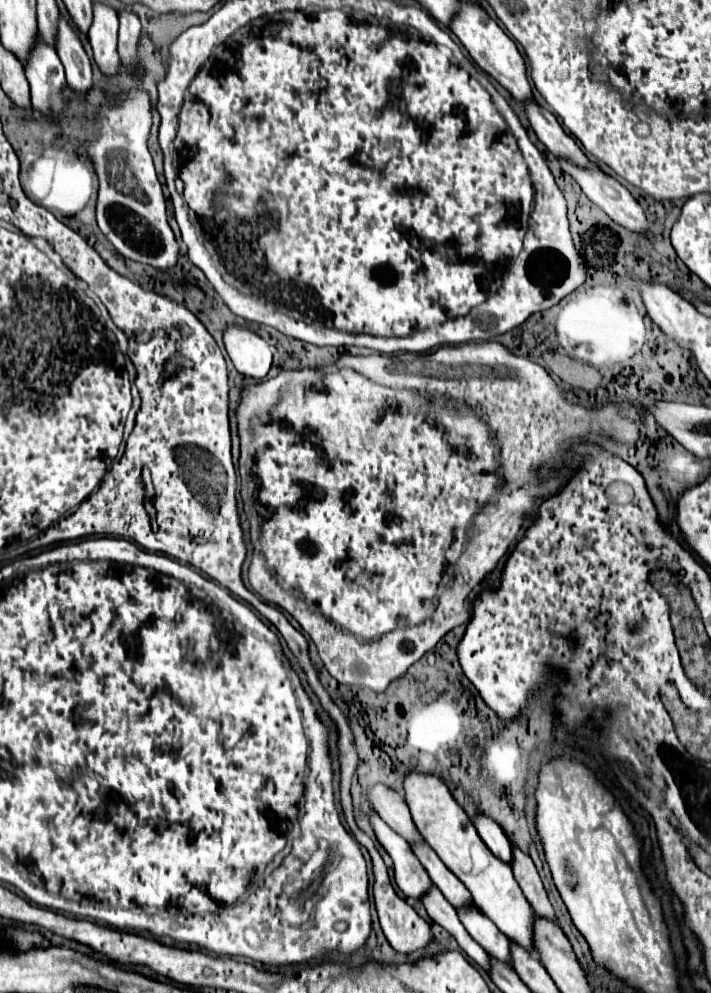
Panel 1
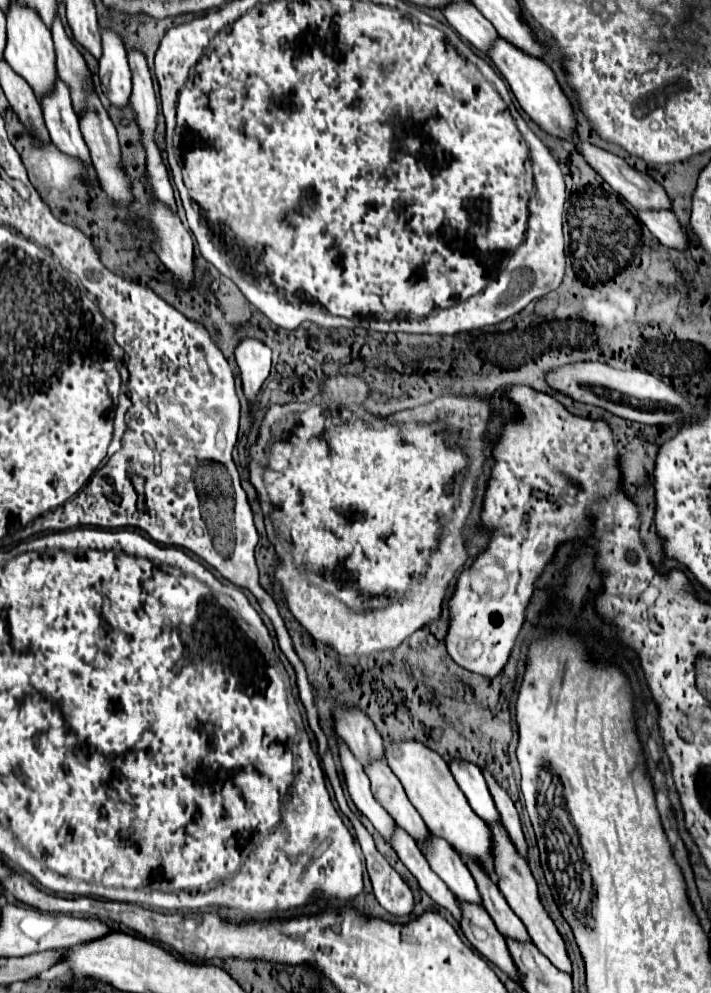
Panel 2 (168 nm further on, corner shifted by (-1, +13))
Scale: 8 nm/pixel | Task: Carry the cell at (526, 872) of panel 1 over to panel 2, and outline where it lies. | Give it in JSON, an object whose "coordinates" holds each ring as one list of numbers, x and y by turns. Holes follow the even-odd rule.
{"coordinates":[[482,768,484,776,486,776,486,782,488,782,488,788,490,788,490,794,496,802,496,808,500,812,500,818,502,818,502,826,506,830,506,834,510,836,510,842,516,846,516,852,520,856,524,856,528,860,528,844,526,844,526,838,522,834,522,826,520,826,520,818,518,818,518,812,516,812,516,806,514,802,510,800,508,792,504,788,500,788,494,778]]}

